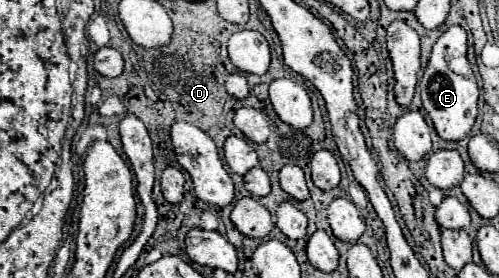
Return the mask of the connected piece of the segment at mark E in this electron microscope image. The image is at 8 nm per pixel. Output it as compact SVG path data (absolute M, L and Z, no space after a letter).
M458 24L450 26L440 34L436 44L432 46L430 60L420 78L422 106L434 122L434 130L444 140L462 140L468 136L474 120L476 120L476 100L478 100L478 84L476 76L466 58L466 30Z

